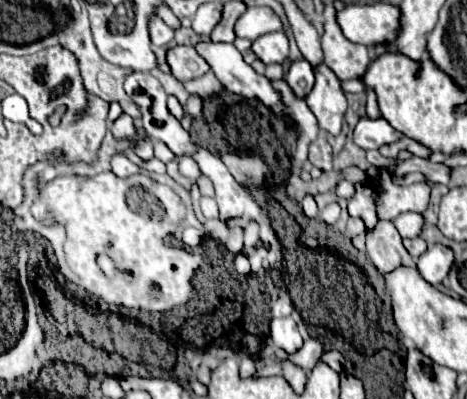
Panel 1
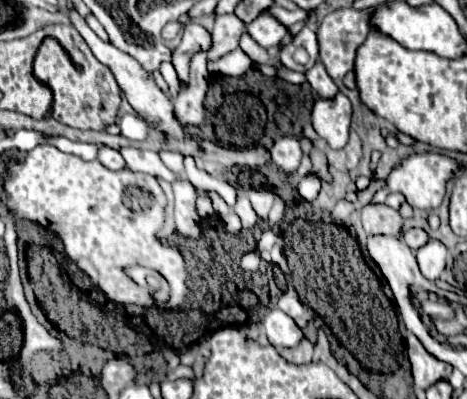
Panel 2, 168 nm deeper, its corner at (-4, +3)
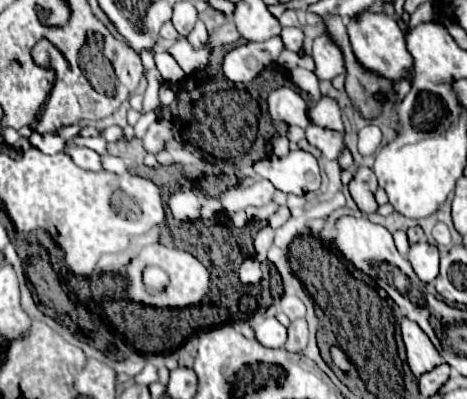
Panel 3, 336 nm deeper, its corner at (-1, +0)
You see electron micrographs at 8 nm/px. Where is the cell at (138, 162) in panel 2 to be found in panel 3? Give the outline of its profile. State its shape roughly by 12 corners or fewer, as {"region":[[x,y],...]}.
{"region":[[104,156],[102,168],[126,174],[126,164],[118,156]]}

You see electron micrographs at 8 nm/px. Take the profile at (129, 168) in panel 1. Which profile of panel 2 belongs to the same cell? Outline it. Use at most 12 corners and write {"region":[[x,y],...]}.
{"region":[[101,147],[97,159],[105,167],[125,169],[125,159],[111,147]]}

